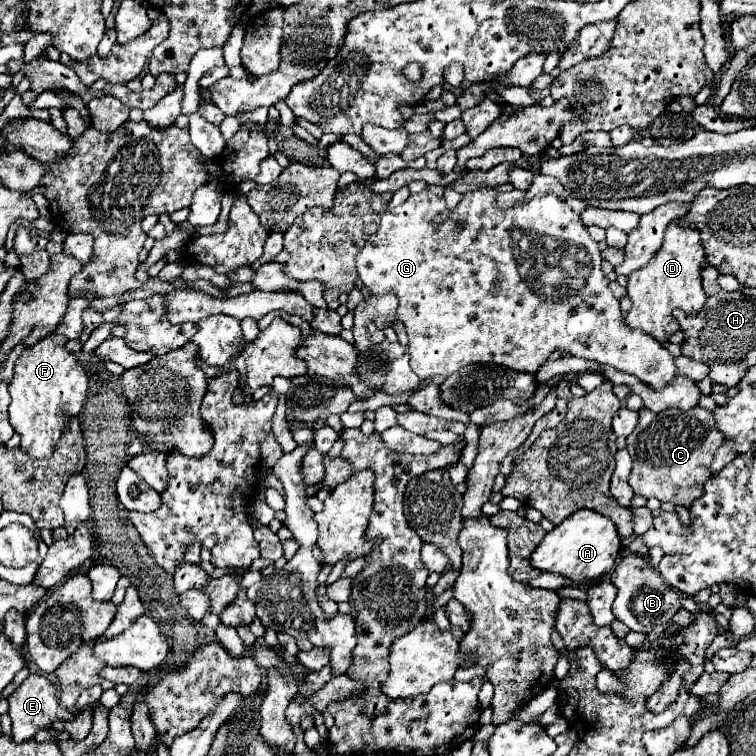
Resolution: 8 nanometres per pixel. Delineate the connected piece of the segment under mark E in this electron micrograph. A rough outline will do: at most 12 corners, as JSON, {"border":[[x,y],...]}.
{"border":[[30,673],[8,697],[12,739],[74,717],[56,687]]}

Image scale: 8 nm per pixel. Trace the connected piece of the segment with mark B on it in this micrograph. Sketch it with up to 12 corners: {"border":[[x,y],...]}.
{"border":[[626,555],[610,575],[612,611],[650,633],[680,611],[648,557]]}

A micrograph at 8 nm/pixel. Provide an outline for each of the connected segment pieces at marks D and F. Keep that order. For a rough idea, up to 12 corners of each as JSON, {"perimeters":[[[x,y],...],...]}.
{"perimeters":[[[674,219],[628,277],[626,325],[666,343],[702,311],[704,247]],[[50,333],[22,351],[10,423],[34,459],[78,415],[88,375]]]}

